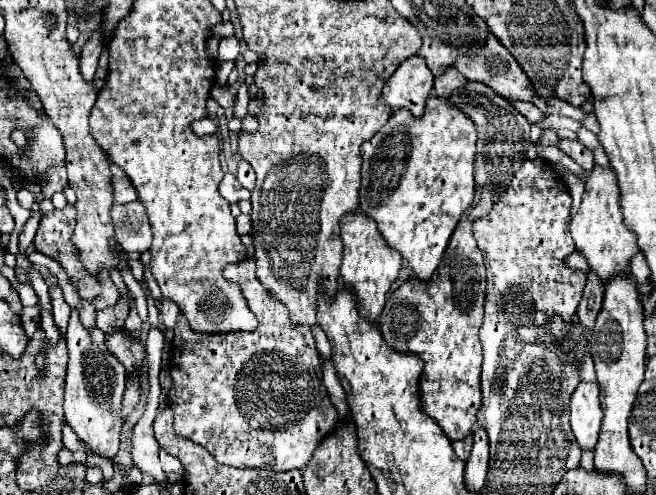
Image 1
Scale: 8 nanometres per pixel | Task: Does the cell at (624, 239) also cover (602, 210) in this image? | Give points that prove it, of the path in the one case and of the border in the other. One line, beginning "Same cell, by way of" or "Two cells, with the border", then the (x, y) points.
Same cell, by way of (613, 232)

